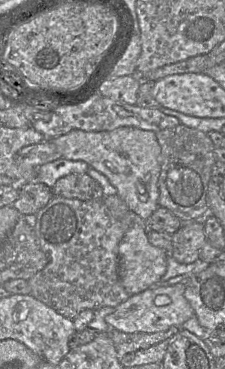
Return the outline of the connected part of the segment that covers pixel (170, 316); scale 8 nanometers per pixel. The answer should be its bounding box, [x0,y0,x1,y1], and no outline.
[105,282,195,333]

